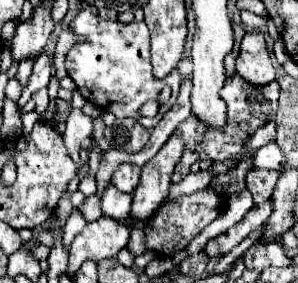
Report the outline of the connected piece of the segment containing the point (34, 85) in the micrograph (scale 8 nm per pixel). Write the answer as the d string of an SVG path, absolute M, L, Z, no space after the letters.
M41 54L37 60L35 60L35 66L33 66L33 74L29 78L29 84L23 88L21 92L21 98L17 100L17 104L23 108L29 100L31 100L31 94L41 90L41 88L47 88L49 84L49 78L51 78L51 60L47 54Z

